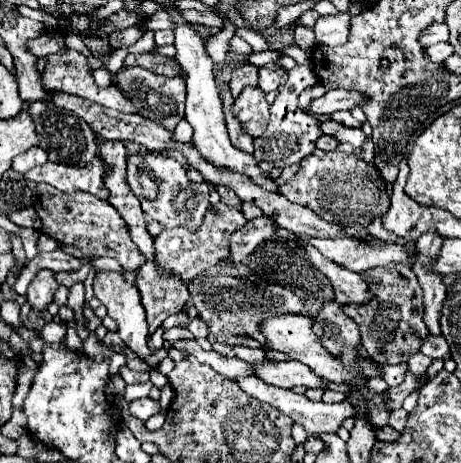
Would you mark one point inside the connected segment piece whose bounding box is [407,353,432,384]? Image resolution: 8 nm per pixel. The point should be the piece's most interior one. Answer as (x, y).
(417, 365)

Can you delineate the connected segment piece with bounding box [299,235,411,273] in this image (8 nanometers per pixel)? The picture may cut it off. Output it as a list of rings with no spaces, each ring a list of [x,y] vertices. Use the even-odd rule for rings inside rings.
[[[299,235],[301,241],[311,243],[317,247],[327,259],[335,261],[337,265],[355,271],[365,273],[365,269],[377,267],[377,265],[389,265],[393,261],[397,263],[409,263],[409,253],[401,245],[385,245],[385,247],[373,247],[373,245],[361,245],[361,241],[353,239],[315,239]]]

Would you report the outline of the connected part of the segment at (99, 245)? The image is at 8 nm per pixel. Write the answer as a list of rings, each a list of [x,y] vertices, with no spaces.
[[[44,182],[37,184],[34,195],[37,195],[41,203],[37,207],[37,213],[43,221],[41,229],[51,237],[55,237],[57,241],[61,241],[65,253],[71,253],[79,259],[113,257],[121,263],[125,271],[137,271],[143,265],[143,257],[137,245],[133,245],[133,241],[129,239],[125,221],[107,201],[101,201],[91,193],[83,191],[68,195]]]

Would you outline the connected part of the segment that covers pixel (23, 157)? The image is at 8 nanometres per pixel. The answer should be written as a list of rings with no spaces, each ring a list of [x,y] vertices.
[[[31,147],[25,153],[21,153],[17,159],[13,159],[13,169],[19,173],[25,173],[43,163],[47,163],[47,153],[41,147]]]

